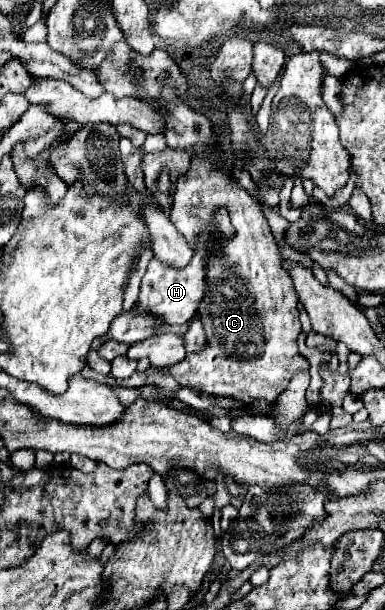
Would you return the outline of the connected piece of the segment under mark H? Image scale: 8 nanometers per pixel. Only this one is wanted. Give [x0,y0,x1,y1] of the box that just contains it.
[136,233,208,325]

